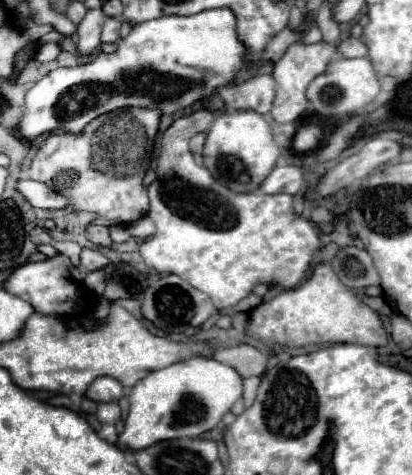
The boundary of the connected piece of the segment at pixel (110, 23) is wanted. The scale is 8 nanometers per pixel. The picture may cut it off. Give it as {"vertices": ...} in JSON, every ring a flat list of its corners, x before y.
{"vertices":[[108,18,102,30,102,42,118,42,122,22,118,18]]}

